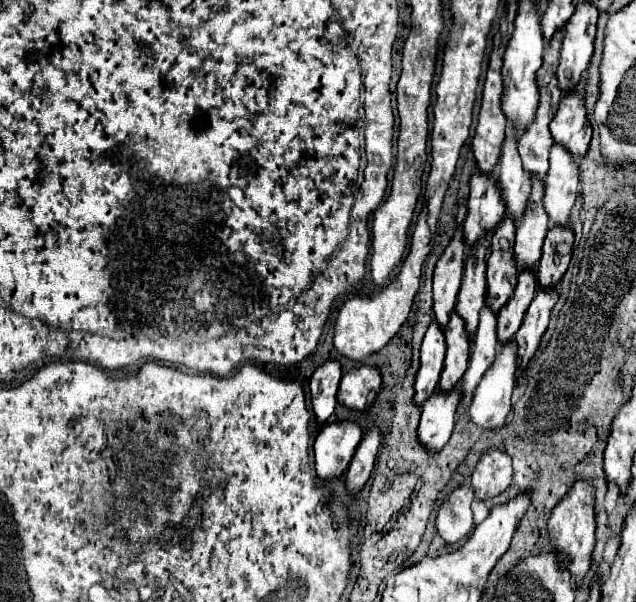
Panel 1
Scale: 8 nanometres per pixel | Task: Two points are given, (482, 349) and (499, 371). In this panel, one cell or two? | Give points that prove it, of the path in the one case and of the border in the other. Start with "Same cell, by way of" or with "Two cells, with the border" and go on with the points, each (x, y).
Two cells, with the border (464, 409), (469, 408), (478, 382), (484, 377), (485, 371), (493, 365), (493, 361), (500, 351), (500, 344)

